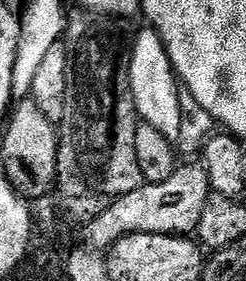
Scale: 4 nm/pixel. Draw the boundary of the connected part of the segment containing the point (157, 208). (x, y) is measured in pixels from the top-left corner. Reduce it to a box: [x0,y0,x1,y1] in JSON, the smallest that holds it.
[87,164,212,251]

